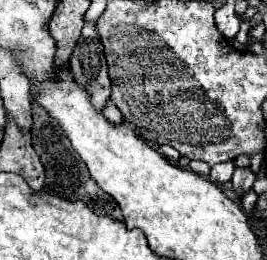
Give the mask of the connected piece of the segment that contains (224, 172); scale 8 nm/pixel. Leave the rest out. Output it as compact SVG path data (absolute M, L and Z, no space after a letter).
M234 162L216 164L216 166L212 166L212 170L210 170L210 178L212 178L216 184L226 184L226 182L230 182L230 180L232 180L234 168L236 168L236 164L234 164Z

